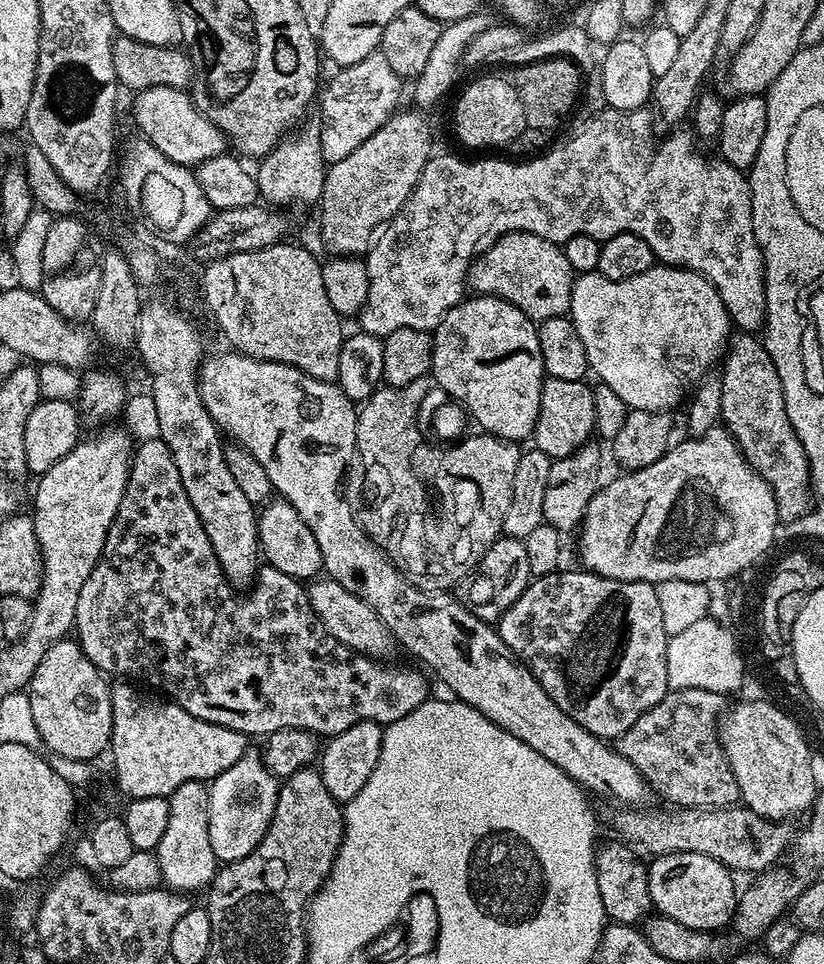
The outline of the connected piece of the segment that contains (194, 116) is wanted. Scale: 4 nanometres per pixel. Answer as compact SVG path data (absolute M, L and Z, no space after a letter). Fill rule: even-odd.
M150 86L135 93L132 116L140 127L139 135L149 140L170 162L195 166L211 156L223 156L226 152L226 137L216 124L211 124L196 109L191 95L183 88L170 86ZM225 144L225 148L224 148Z

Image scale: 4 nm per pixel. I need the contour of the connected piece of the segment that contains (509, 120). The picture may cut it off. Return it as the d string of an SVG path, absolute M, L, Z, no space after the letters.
M503 75L480 76L473 84L464 88L464 93L456 100L456 136L468 148L500 148L511 145L518 134L528 127L526 110L522 110L522 98L518 98L518 90L510 86L510 82Z

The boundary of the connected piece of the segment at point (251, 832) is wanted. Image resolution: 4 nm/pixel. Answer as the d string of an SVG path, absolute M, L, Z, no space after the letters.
M249 750L244 756L210 782L210 850L214 850L221 865L233 864L258 846L274 816L274 806L280 793L280 784L263 759Z

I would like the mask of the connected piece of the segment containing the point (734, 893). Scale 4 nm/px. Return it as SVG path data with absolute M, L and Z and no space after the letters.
M679 852L678 854L666 854L665 856L655 857L648 864L648 881L650 882L650 898L652 899L653 909L661 916L668 916L674 922L682 922L682 926L690 926L694 930L698 930L699 932L716 932L720 930L720 927L731 925L732 917L736 914L736 902L738 899L738 887L736 888L736 884L734 881L733 873L723 864L722 862L718 862L714 858L710 858L706 854L694 854L693 852Z

